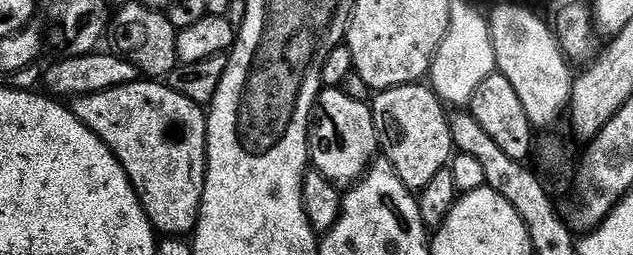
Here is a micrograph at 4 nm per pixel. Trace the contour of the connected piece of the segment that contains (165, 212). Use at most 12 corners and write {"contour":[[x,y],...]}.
{"contour":[[163,81],[73,97],[153,227],[191,235],[205,107]]}

